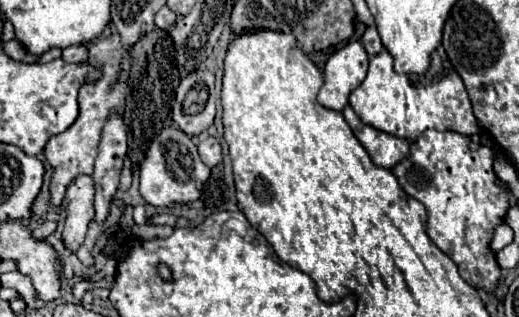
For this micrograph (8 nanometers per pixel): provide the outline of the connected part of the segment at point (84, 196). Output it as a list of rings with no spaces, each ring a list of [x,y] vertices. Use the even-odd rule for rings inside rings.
[[[77,176],[65,194],[63,208],[67,212],[65,230],[63,230],[63,242],[73,252],[81,246],[89,222],[95,218],[93,210],[93,180],[91,176]]]

